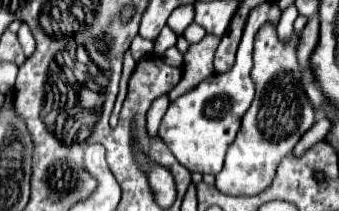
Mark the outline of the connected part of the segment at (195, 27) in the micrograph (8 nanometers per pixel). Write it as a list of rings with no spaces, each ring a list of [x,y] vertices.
[[[192,23],[192,25],[188,25],[188,29],[184,31],[184,37],[186,37],[186,41],[188,43],[198,43],[198,41],[202,41],[202,37],[206,35],[206,31],[198,25],[198,23]]]

